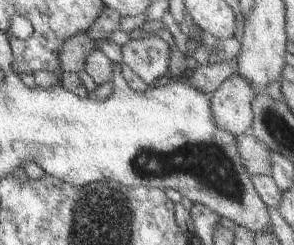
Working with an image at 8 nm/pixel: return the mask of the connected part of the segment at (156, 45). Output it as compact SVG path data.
M146 36L134 41L127 41L120 46L121 63L127 65L149 87L157 78L166 74L171 48L165 40L154 36Z

